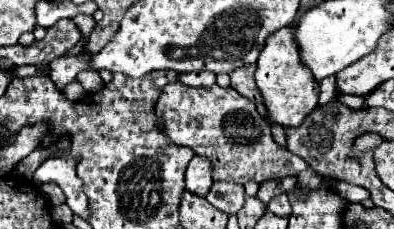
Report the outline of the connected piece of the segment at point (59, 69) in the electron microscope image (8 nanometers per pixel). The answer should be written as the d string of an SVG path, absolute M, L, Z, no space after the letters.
M79 54L79 56L71 56L71 58L57 58L51 62L51 80L55 82L55 86L59 88L59 92L63 92L65 84L73 82L77 72L81 70L87 70L89 68L89 60L91 60L91 54Z

